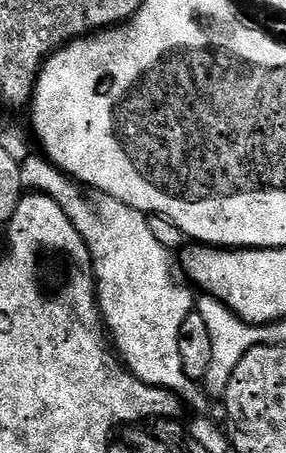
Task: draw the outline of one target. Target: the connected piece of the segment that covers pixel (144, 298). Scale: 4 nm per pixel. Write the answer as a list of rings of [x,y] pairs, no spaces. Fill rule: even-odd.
[[[30,153],[21,162],[21,186],[38,195],[51,197],[51,201],[55,201],[59,209],[67,213],[71,225],[79,229],[79,237],[83,237],[93,258],[93,276],[97,278],[97,304],[101,306],[101,317],[105,320],[112,346],[128,371],[147,385],[166,387],[182,397],[188,396],[191,380],[183,373],[183,361],[179,361],[179,325],[183,325],[183,321],[187,321],[187,317],[195,309],[203,317],[203,321],[207,321],[207,330],[211,333],[211,365],[205,374],[203,386],[217,397],[224,396],[227,381],[231,381],[231,373],[235,373],[235,365],[239,365],[239,361],[243,361],[243,357],[247,357],[251,349],[266,343],[266,328],[260,323],[246,323],[214,295],[202,294],[201,300],[193,303],[194,292],[184,282],[177,283],[178,272],[175,270],[174,256],[159,242],[155,233],[151,233],[149,216],[144,211],[136,211],[131,205],[110,195],[93,193],[88,199],[84,195],[86,192],[76,182],[41,153]]]

